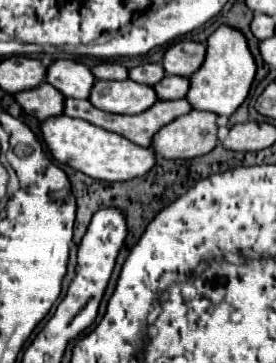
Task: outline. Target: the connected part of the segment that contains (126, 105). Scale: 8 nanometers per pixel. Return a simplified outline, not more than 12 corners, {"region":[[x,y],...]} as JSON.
{"region":[[97,81],[89,101],[107,113],[135,115],[159,99],[153,87]]}

